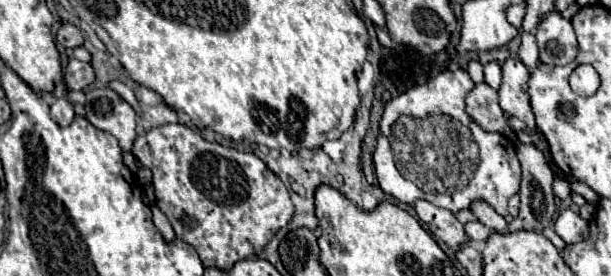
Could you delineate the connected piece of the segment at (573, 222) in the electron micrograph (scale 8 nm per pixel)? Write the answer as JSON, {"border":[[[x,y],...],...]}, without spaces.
{"border":[[[565,209],[555,221],[555,233],[565,243],[579,243],[589,235],[589,225],[577,213],[573,213],[571,209]]]}

